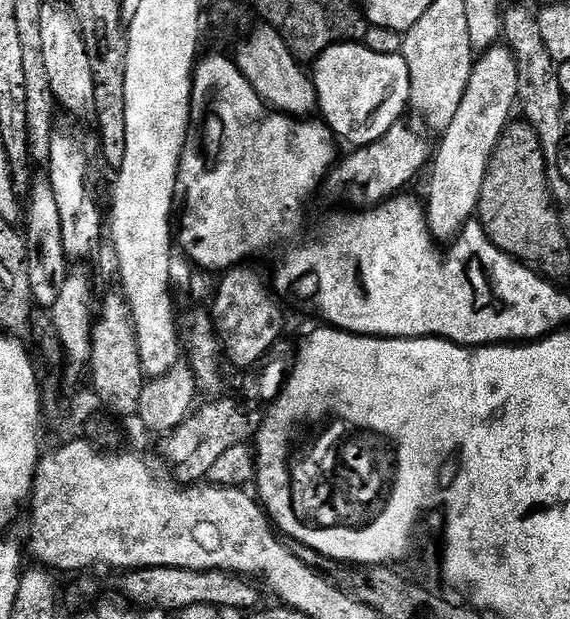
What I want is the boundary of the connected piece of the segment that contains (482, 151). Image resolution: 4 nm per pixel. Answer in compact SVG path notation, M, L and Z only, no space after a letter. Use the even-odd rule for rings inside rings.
M505 44L494 45L475 61L464 100L460 100L460 108L456 108L452 124L441 131L442 143L436 146L432 158L430 195L424 198L424 209L430 234L439 243L446 244L457 238L466 223L475 217L480 188L484 188L484 176L490 167L494 149L511 121L510 113L513 110L515 113L517 101L518 73L514 53Z

